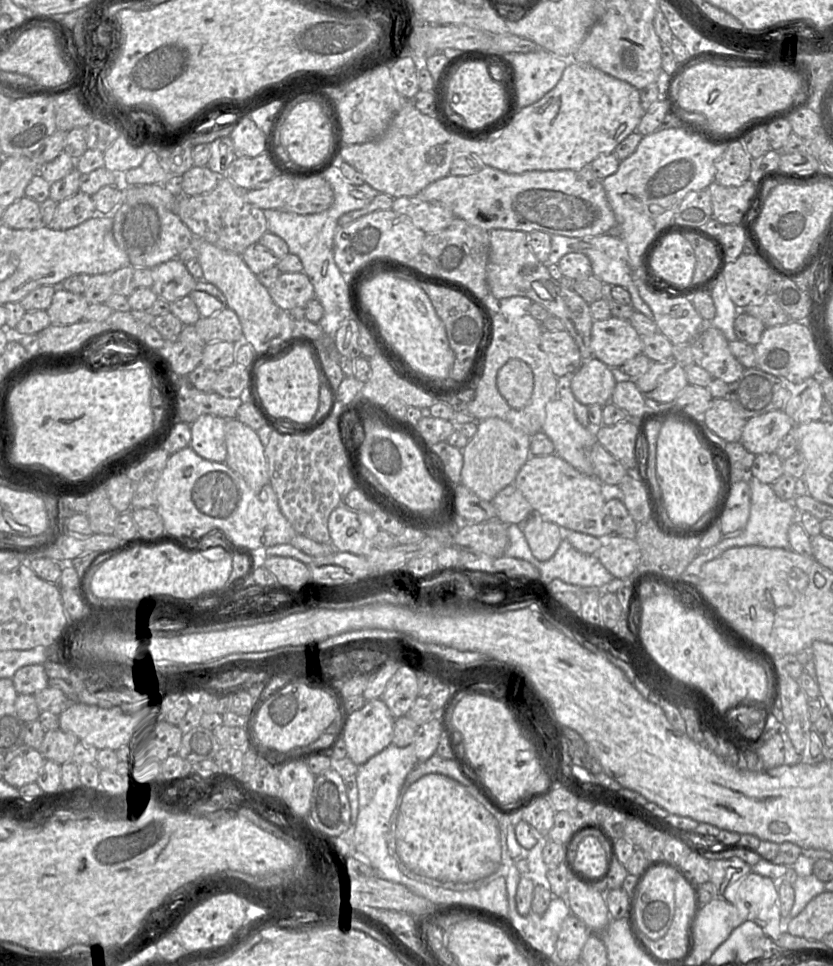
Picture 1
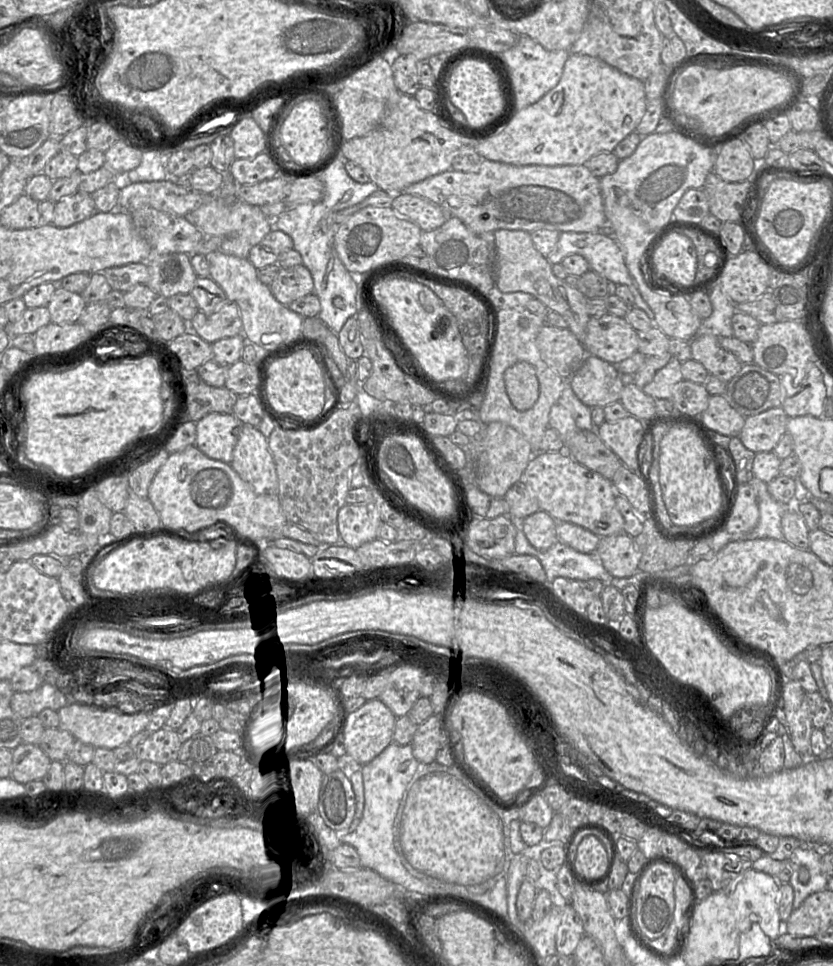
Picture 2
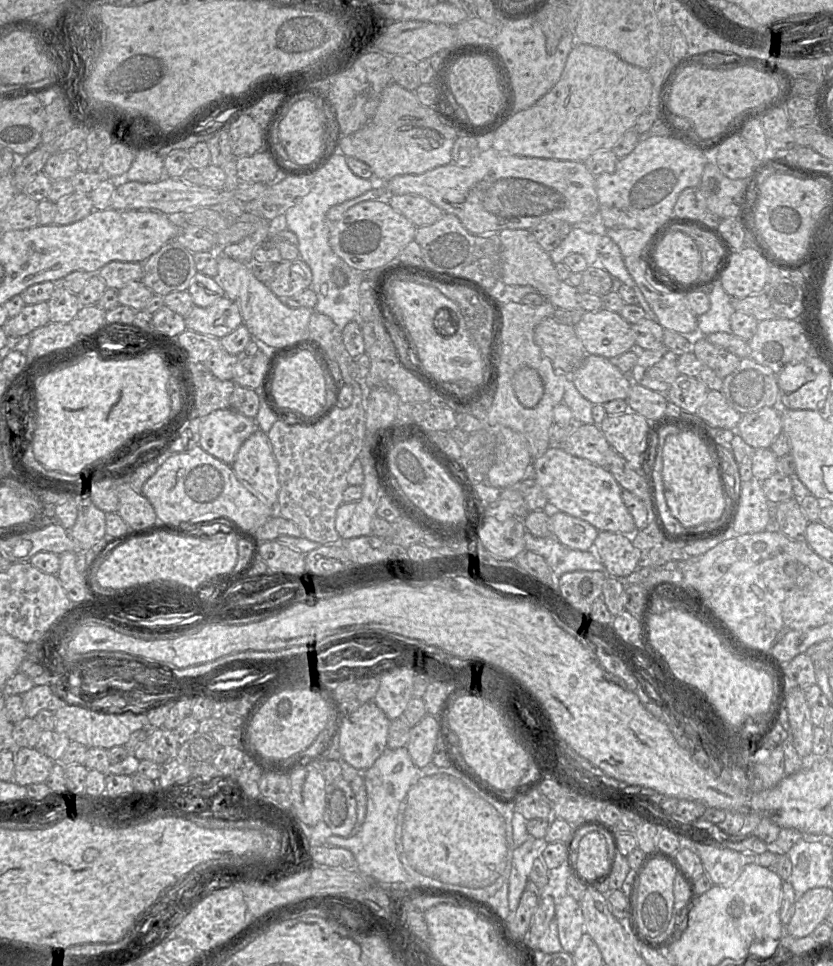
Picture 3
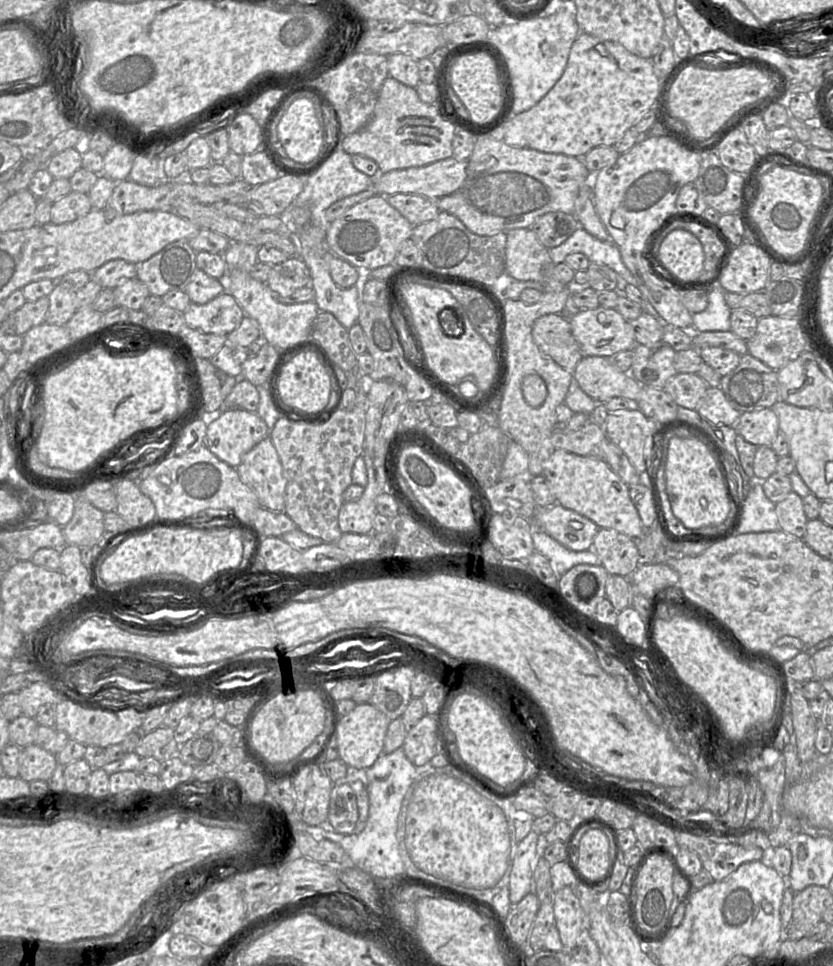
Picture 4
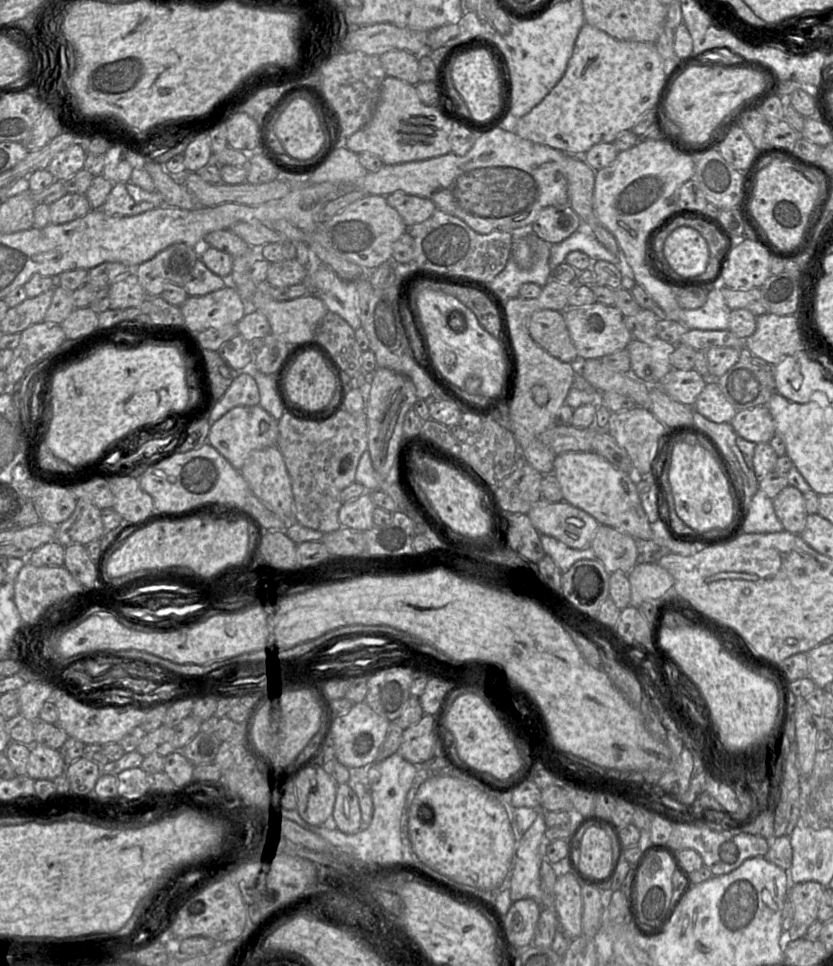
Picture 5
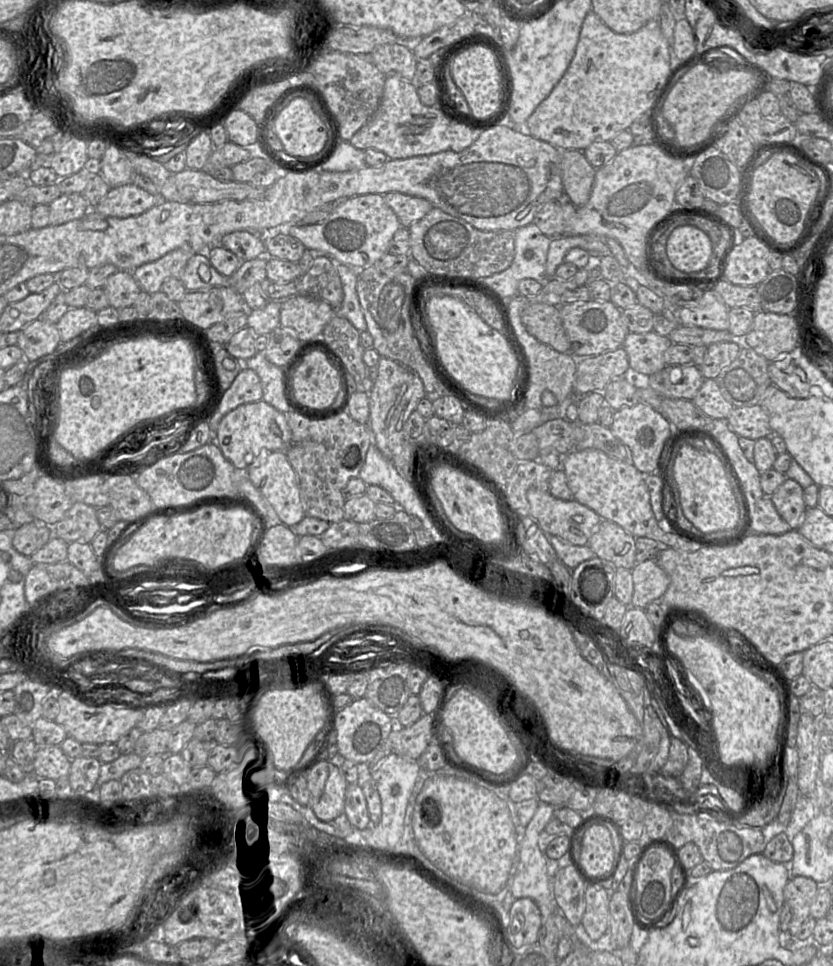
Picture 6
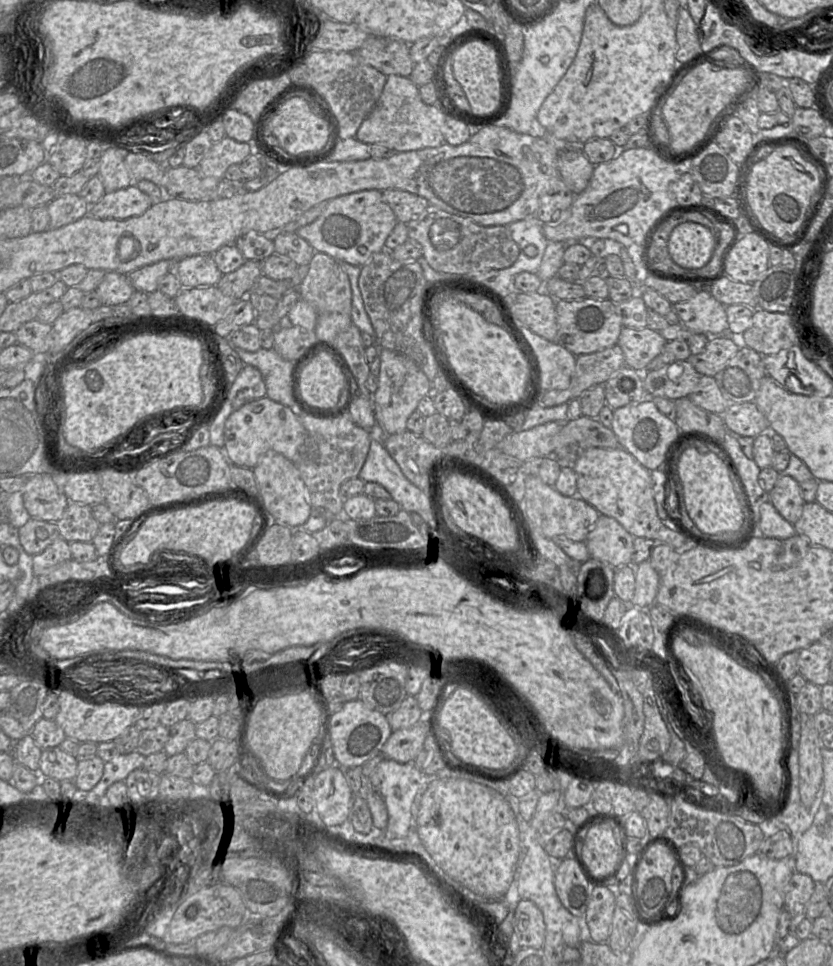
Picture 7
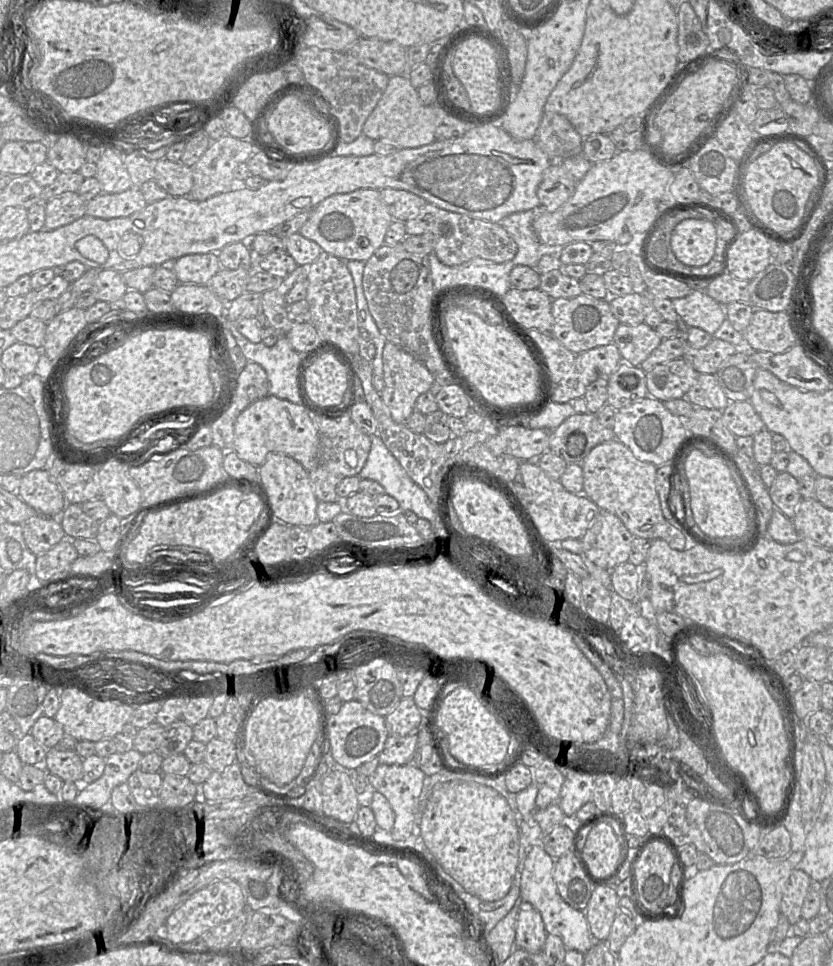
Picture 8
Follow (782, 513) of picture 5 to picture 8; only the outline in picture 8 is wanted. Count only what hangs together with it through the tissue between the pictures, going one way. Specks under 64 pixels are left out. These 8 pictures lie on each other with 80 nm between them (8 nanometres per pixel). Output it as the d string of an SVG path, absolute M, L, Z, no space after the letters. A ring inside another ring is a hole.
M787 471L780 472L769 487L769 493L775 507L793 519L802 500L798 479Z

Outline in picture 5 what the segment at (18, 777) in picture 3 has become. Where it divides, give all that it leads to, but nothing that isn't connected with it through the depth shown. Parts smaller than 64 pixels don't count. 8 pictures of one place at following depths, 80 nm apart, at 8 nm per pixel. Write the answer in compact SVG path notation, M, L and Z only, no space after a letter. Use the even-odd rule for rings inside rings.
M38 744L30 747L27 775L33 780L53 780L65 772L66 766L59 749Z

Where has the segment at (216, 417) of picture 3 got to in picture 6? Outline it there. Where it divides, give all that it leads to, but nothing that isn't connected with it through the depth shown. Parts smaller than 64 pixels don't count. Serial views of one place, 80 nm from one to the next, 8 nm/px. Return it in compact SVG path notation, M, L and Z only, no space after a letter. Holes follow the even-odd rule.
M260 400L240 405L226 414L218 425L215 443L235 468L246 471L264 454L286 451L291 444L291 430L284 413Z

